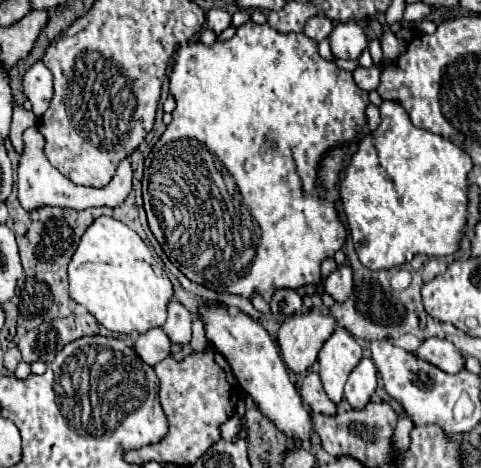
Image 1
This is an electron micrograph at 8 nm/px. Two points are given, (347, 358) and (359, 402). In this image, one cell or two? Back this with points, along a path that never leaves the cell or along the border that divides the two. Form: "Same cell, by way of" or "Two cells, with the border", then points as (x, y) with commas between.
Two cells, with the border (344, 398), (345, 384), (347, 383), (347, 380), (349, 379), (351, 372), (357, 367), (357, 364), (359, 364), (359, 362), (364, 358)

